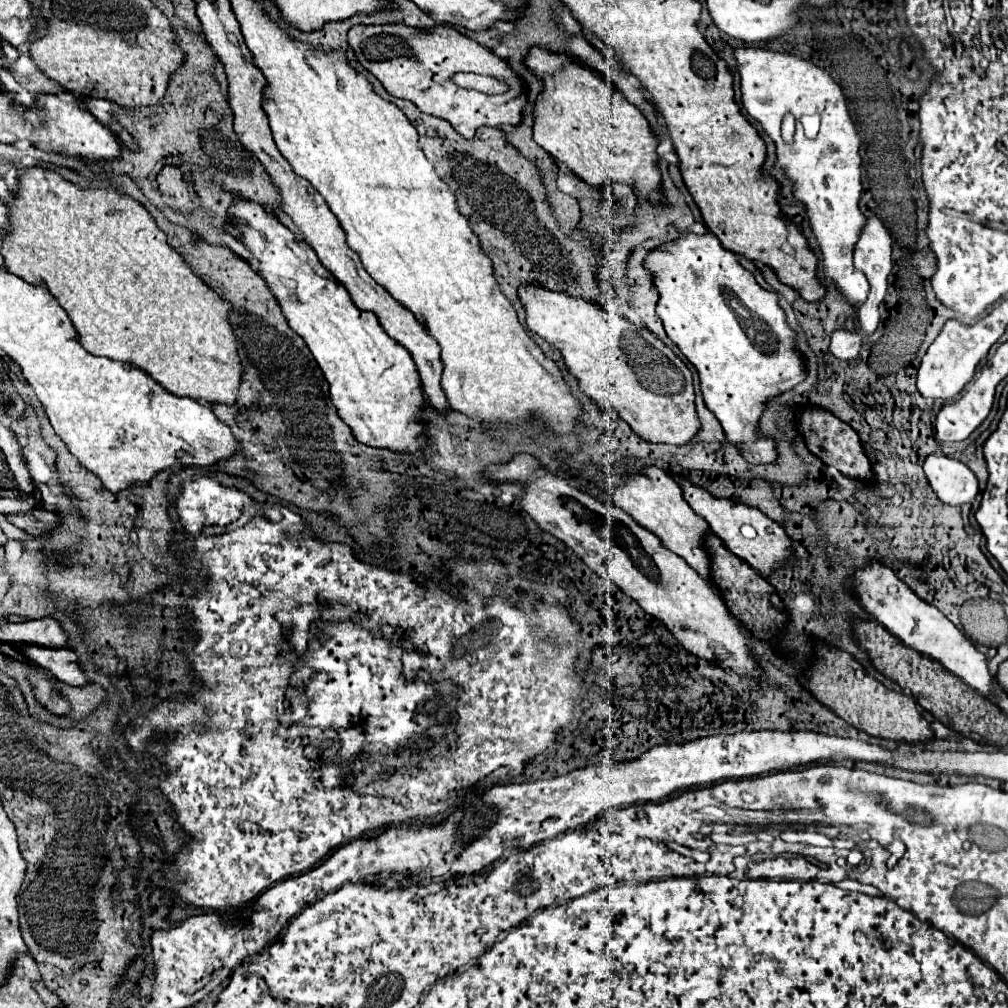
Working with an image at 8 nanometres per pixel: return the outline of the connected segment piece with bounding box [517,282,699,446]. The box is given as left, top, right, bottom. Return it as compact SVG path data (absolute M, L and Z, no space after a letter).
M521 284L517 288L517 296L527 310L527 326L531 332L539 334L553 348L563 354L567 370L579 380L581 392L595 400L603 410L613 410L623 418L637 436L649 442L665 442L681 446L689 442L693 434L699 430L699 418L695 414L695 392L693 392L693 374L685 366L685 362L671 352L671 348L659 340L651 330L635 326L625 316L607 312L593 302L587 302L579 296L571 296L565 292L547 290L541 284Z

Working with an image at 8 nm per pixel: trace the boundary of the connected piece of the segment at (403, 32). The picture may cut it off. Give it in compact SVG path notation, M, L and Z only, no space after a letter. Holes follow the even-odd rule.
M359 24L349 30L349 48L355 52L357 62L371 72L391 96L409 100L421 112L451 122L453 128L469 140L475 136L479 126L515 126L521 122L521 110L527 100L521 80L513 74L505 60L497 58L491 50L479 46L453 26L437 24L431 30L417 30L405 24ZM455 72L485 74L505 82L509 90L495 96L481 94L477 90L461 90L449 82L449 76Z

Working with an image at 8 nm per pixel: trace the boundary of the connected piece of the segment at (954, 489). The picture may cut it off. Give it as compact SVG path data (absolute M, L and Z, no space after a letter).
M929 454L923 462L923 472L937 498L949 506L973 502L979 492L975 474L959 460L949 460L943 454Z

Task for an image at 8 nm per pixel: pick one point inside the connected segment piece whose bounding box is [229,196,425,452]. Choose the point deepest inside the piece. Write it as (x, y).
(373, 382)

